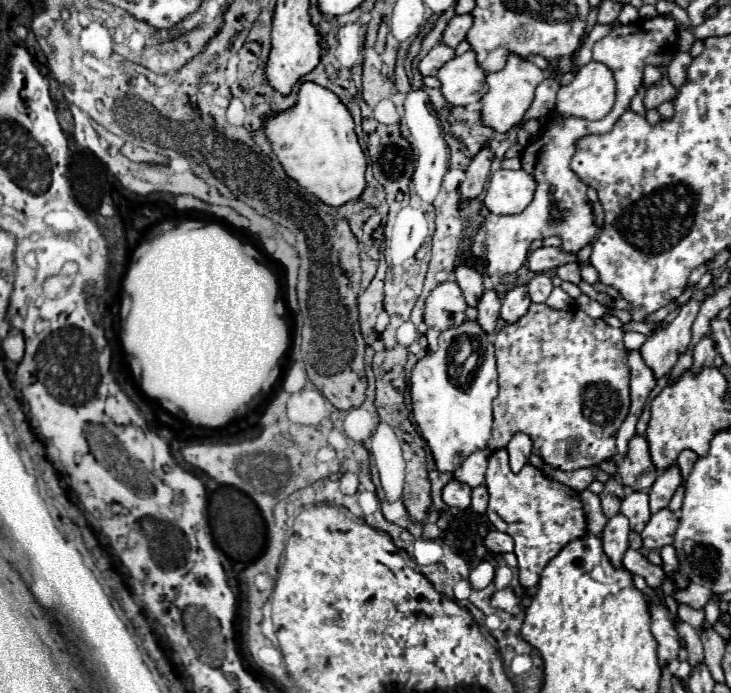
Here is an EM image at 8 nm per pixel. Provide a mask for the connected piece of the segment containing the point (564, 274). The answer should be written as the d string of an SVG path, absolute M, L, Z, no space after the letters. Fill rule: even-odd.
M569 262L569 264L563 264L559 270L559 278L565 282L573 282L573 284L579 284L581 282L581 276L579 276L579 268L575 262Z

